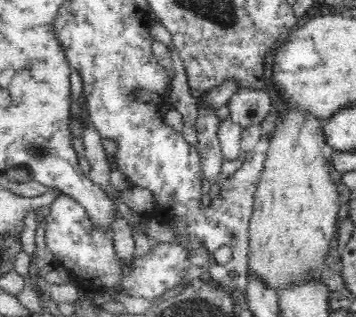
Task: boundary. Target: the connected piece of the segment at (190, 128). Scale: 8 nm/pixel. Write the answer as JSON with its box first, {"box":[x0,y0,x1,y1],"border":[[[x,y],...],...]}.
{"box":[170,44,199,147],"border":[[[173,44],[170,46],[170,58],[175,72],[175,76],[170,84],[170,104],[183,115],[183,121],[185,121],[185,128],[182,131],[183,137],[185,137],[189,144],[197,147],[197,144],[199,144],[199,133],[196,129],[198,99],[191,95],[191,88],[188,83],[183,59],[181,59],[177,47]]]}

